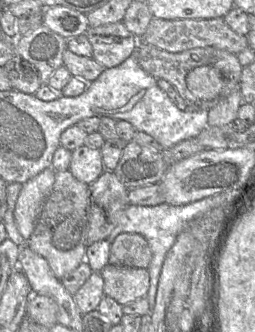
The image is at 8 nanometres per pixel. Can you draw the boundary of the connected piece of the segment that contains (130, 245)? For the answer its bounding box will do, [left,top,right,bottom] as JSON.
[108,233,152,269]

